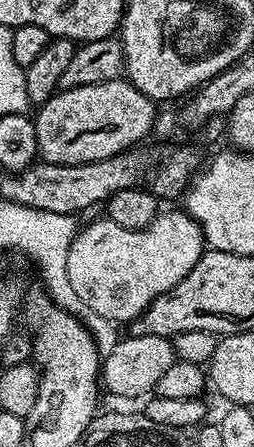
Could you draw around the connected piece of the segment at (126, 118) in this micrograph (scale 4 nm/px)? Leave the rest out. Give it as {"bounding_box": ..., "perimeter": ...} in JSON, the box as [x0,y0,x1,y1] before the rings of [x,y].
{"bounding_box":[36,78,158,165],"perimeter":[[[127,78],[98,85],[82,85],[57,90],[46,102],[39,104],[36,124],[36,150],[45,163],[78,165],[102,161],[135,148],[153,130],[158,107]]]}

